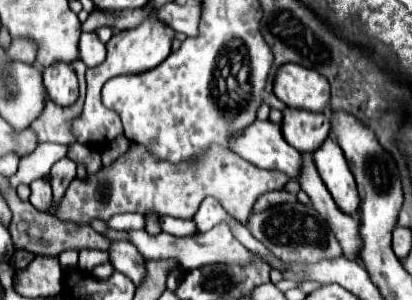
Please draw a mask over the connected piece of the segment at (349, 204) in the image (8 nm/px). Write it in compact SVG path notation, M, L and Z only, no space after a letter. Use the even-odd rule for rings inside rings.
M326 139L326 143L322 143L322 147L314 153L314 163L318 167L324 185L334 197L336 205L344 213L356 215L360 209L360 199L358 199L354 175L348 167L344 153L340 151L340 145L332 139Z

